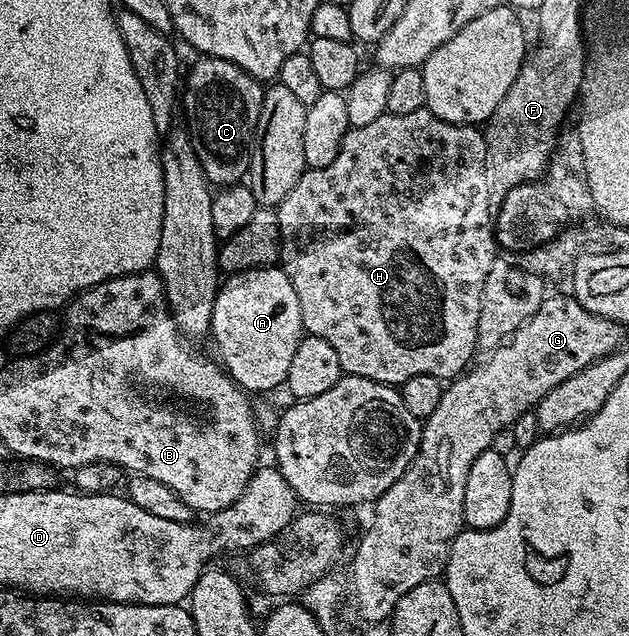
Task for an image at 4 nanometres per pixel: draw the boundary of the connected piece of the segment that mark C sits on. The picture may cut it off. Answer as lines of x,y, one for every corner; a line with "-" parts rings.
204,55
196,59
198,61
190,67
189,74
186,72
183,77
183,105
185,101
185,117
189,120
189,125
187,124
189,141
195,147
195,155
210,186
236,185
244,182
249,172
255,138
259,133
257,120
263,107
265,89
262,82
256,81
247,71
243,71
227,59

